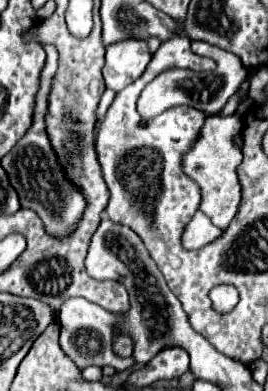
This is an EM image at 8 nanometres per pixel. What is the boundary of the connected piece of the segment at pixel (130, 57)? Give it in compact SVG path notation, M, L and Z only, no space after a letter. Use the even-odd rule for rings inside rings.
M121 40L107 46L107 62L103 66L103 78L107 88L121 92L135 82L151 60L145 40Z

